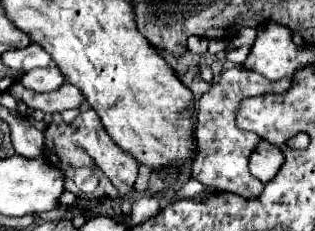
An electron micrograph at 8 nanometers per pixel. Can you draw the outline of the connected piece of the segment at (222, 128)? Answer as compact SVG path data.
M234 66L226 72L222 72L212 88L202 94L200 106L198 106L198 126L196 126L196 136L198 136L198 156L192 162L192 176L200 180L206 186L212 186L222 192L232 192L244 198L254 198L260 196L264 184L258 182L250 170L248 170L248 160L250 154L254 152L256 144L260 142L260 136L254 132L242 132L236 128L234 122L234 108L238 106L238 100L246 96L260 96L260 94L284 94L290 88L290 80L278 80L270 82L264 76L258 76L256 72L250 72L242 66Z

